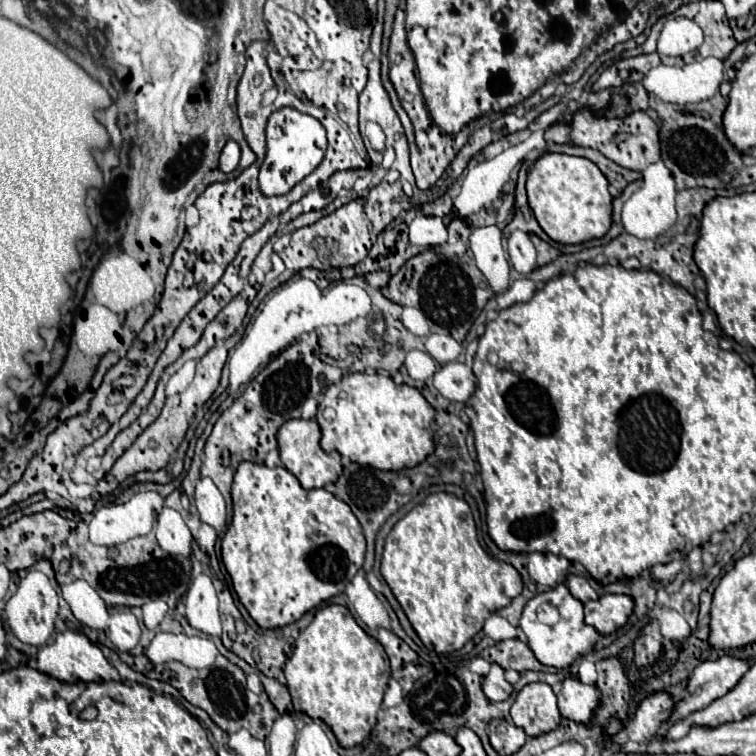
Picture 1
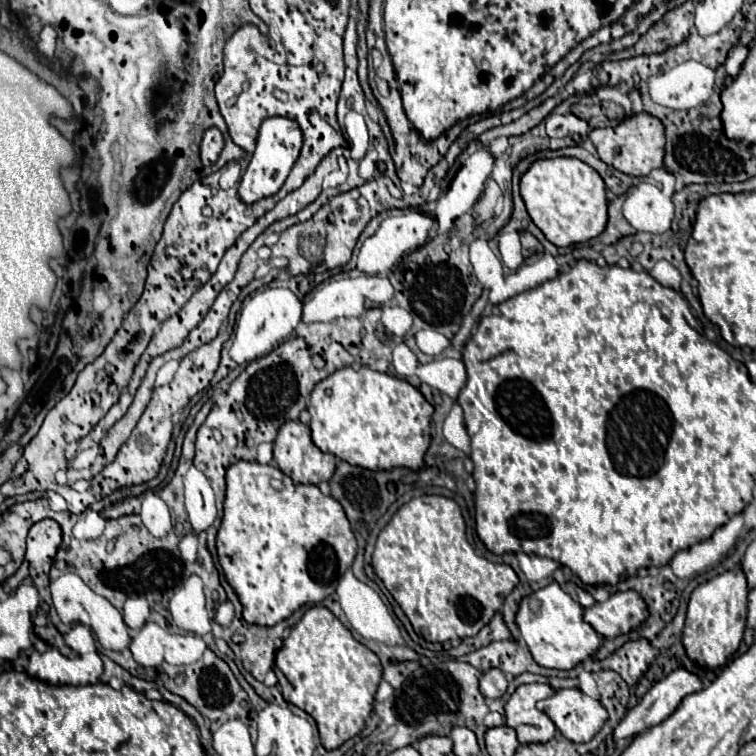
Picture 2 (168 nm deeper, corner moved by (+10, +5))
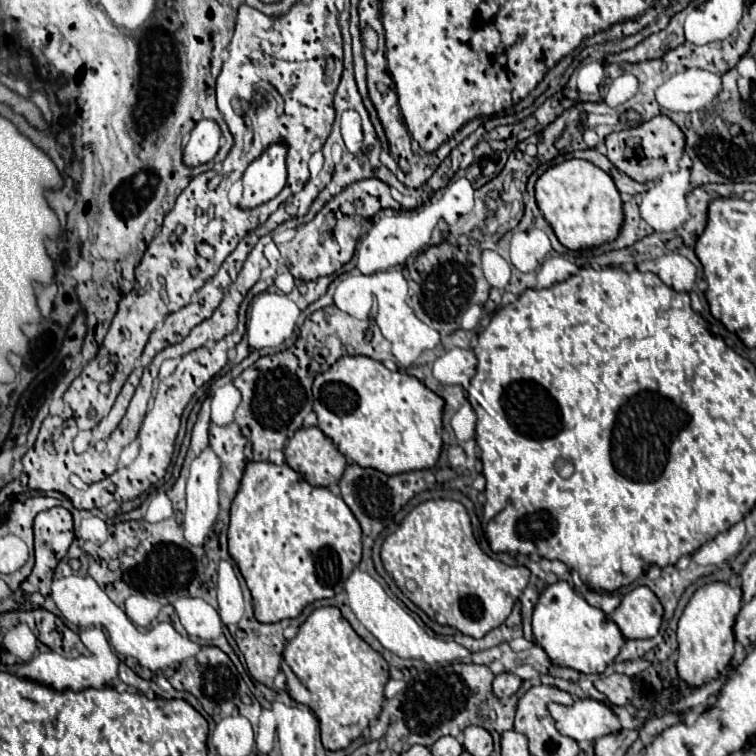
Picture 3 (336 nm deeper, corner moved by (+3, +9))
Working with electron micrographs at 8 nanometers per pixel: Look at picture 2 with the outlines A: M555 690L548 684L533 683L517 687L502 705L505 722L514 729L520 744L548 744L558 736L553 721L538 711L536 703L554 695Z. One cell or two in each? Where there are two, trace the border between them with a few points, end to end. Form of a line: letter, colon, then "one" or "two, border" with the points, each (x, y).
A: one

